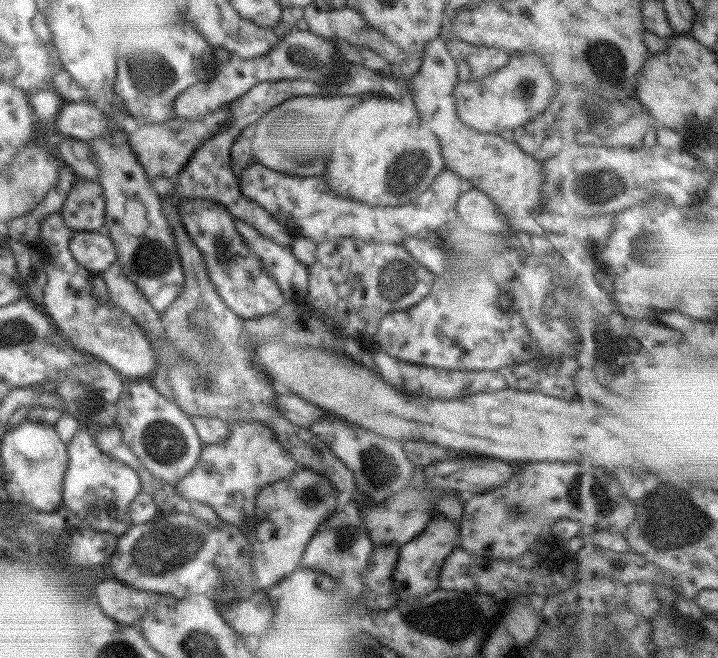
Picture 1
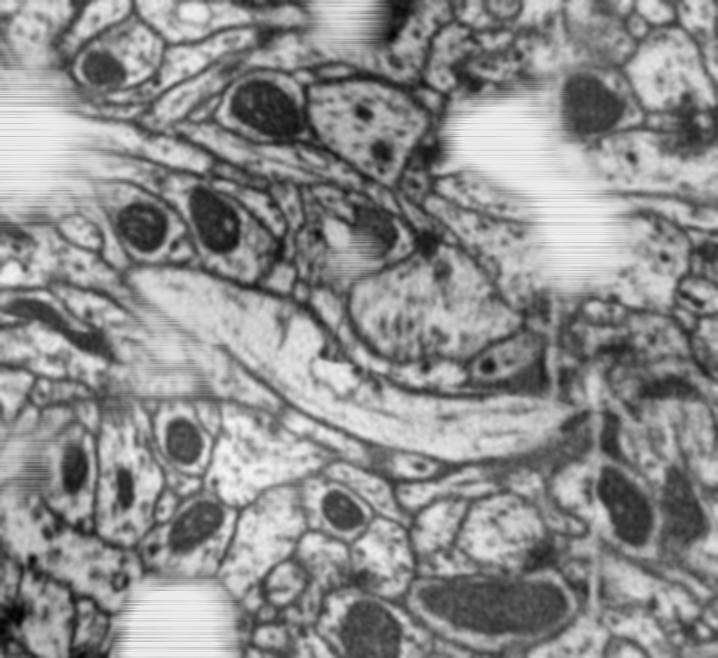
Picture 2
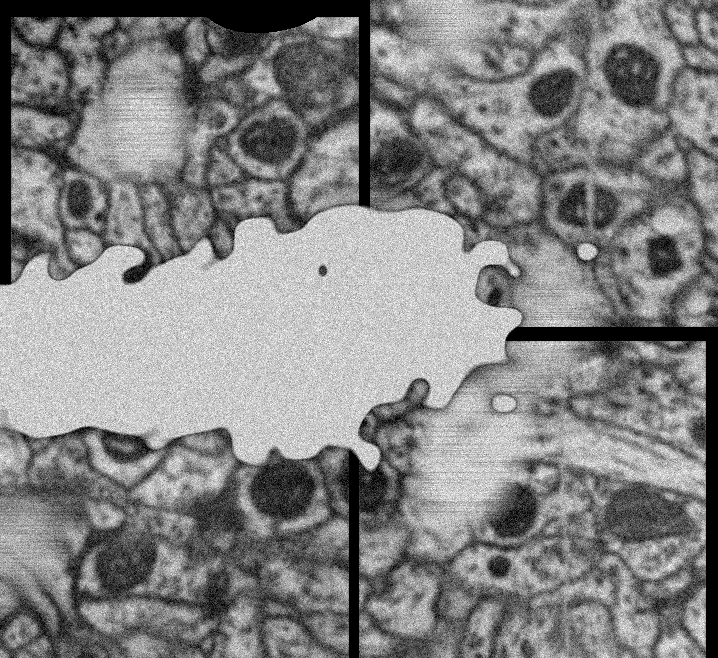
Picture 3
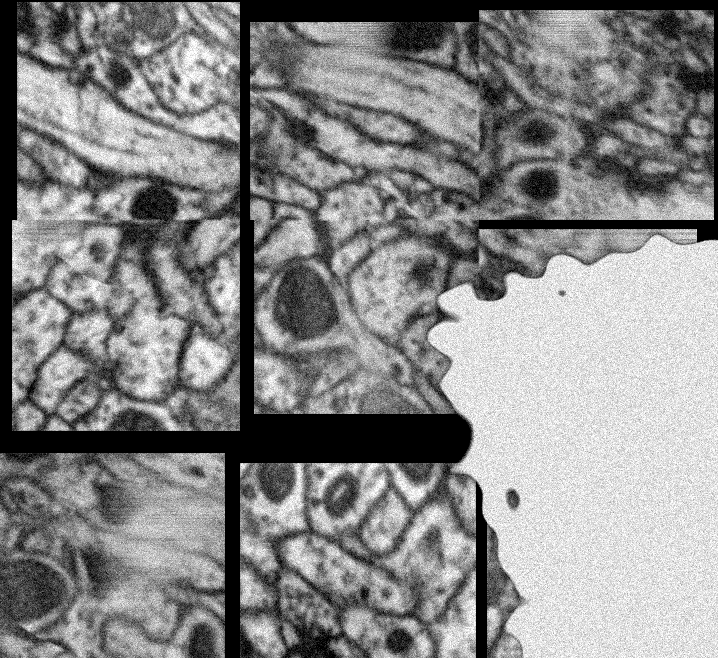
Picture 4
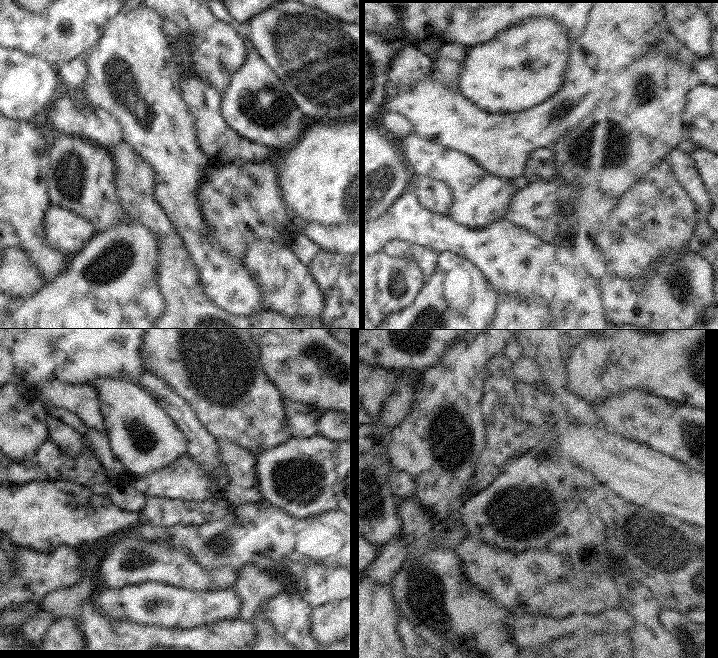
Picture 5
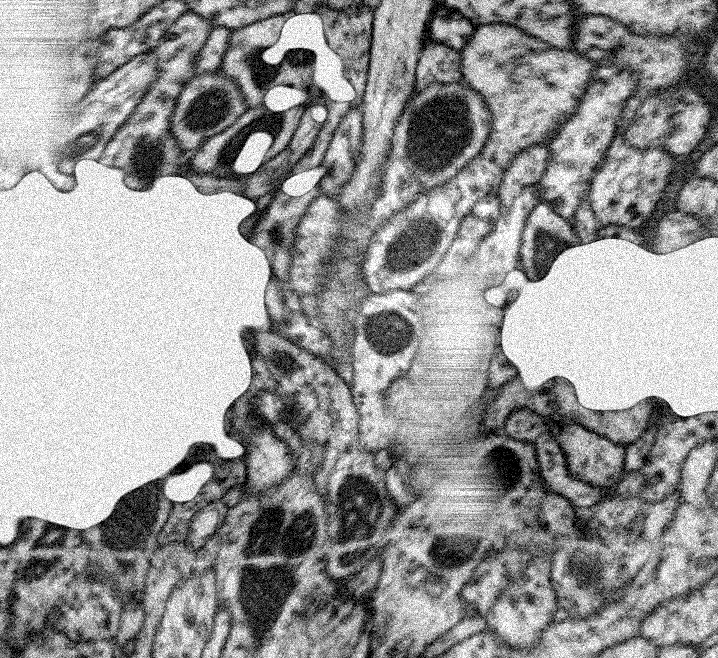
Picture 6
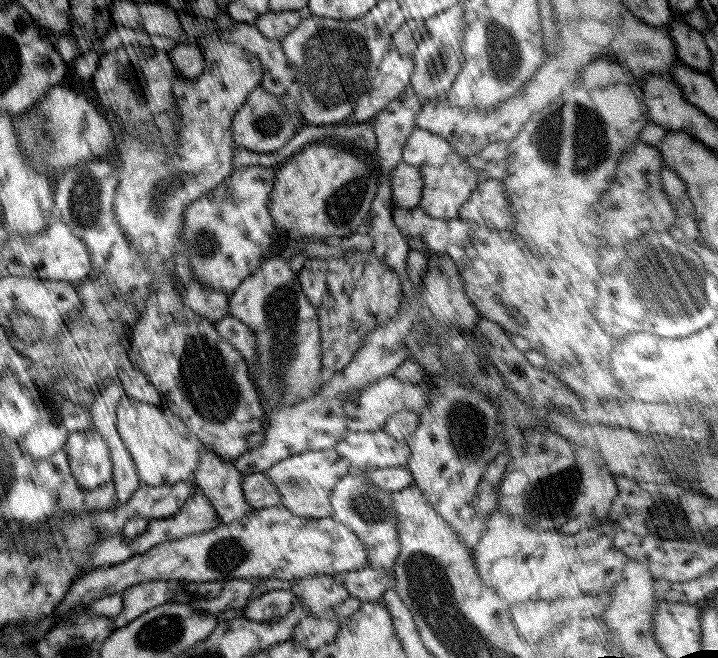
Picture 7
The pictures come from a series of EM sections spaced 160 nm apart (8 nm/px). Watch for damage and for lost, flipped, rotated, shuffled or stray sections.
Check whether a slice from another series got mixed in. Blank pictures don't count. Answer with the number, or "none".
none

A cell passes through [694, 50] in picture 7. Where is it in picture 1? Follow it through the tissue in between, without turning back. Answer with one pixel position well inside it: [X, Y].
[682, 15]

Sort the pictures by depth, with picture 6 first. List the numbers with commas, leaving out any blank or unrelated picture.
6, 4, 2, 1, 3, 5, 7

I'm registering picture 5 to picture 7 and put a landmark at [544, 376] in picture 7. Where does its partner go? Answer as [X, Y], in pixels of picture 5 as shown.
[520, 384]

